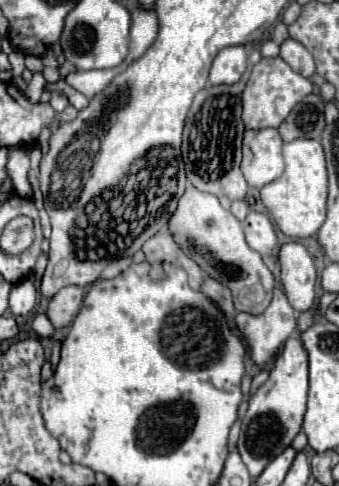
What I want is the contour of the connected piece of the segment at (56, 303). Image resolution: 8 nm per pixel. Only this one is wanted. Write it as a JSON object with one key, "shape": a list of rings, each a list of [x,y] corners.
{"shape":[[[69,285],[69,287],[63,287],[63,289],[49,301],[47,317],[49,317],[49,321],[53,323],[55,329],[67,327],[67,325],[75,319],[77,311],[81,309],[83,297],[85,297],[85,289],[83,289],[83,287]]]}

